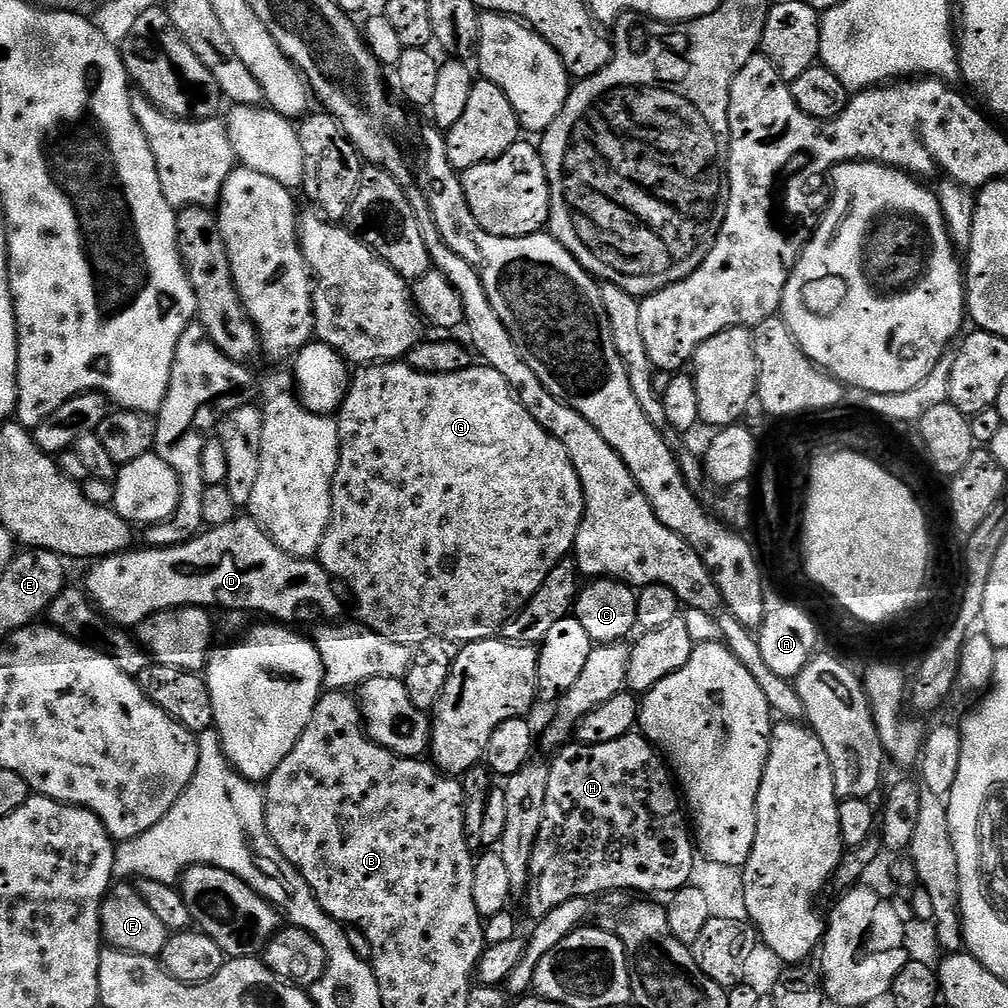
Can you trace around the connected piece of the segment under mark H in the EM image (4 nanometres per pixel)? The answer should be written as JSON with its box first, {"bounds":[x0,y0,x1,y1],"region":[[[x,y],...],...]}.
{"bounds":[522,734,698,921],"region":[[[629,734],[614,742],[602,742],[601,744],[572,742],[561,747],[553,756],[556,757],[548,764],[544,821],[542,830],[538,830],[538,838],[534,842],[534,854],[530,858],[528,867],[528,891],[522,900],[522,903],[528,907],[533,921],[546,918],[550,910],[555,910],[557,906],[562,906],[562,902],[570,902],[574,898],[593,898],[592,896],[600,896],[603,892],[665,892],[665,894],[671,894],[691,881],[698,852],[694,847],[693,833],[690,831],[690,820],[686,815],[681,793],[674,783],[674,776],[669,765],[643,734]]]}

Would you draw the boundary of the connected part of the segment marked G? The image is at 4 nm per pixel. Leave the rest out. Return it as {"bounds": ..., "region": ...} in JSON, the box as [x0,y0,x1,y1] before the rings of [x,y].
{"bounds":[318,362,584,646],"region":[[[407,362],[357,367],[348,391],[344,393],[344,403],[338,409],[336,425],[340,431],[338,470],[332,483],[332,513],[322,538],[318,563],[327,575],[339,583],[341,580],[352,591],[356,612],[360,615],[359,623],[382,634],[382,638],[418,646],[430,638],[466,645],[473,640],[495,637],[513,616],[527,606],[530,598],[538,594],[542,582],[550,578],[550,570],[554,570],[558,562],[569,559],[575,549],[576,535],[584,517],[584,495],[578,470],[574,470],[574,462],[570,462],[570,454],[566,454],[566,446],[530,418],[530,410],[518,402],[514,390],[510,390],[506,378],[502,378],[498,370],[473,366],[454,374],[426,374],[414,370]]]}

